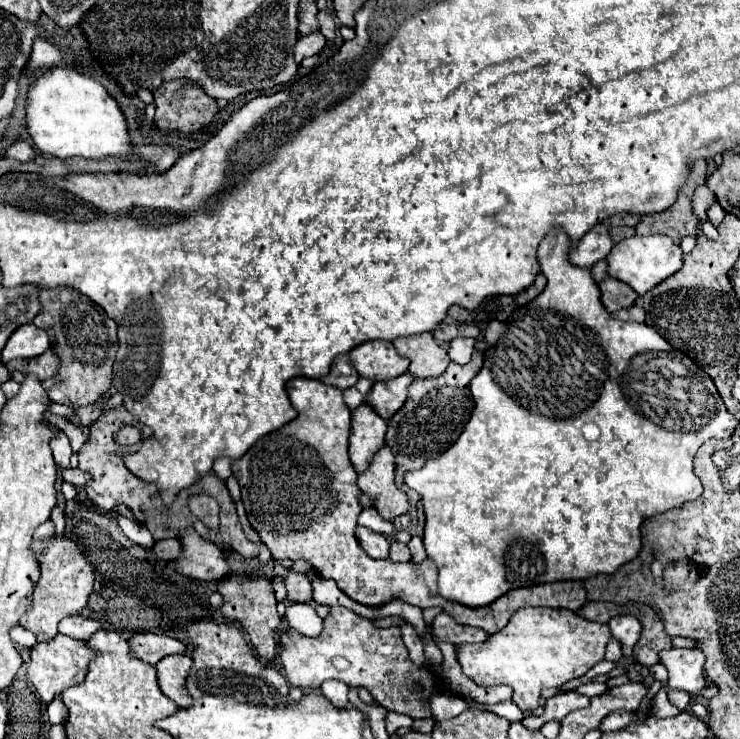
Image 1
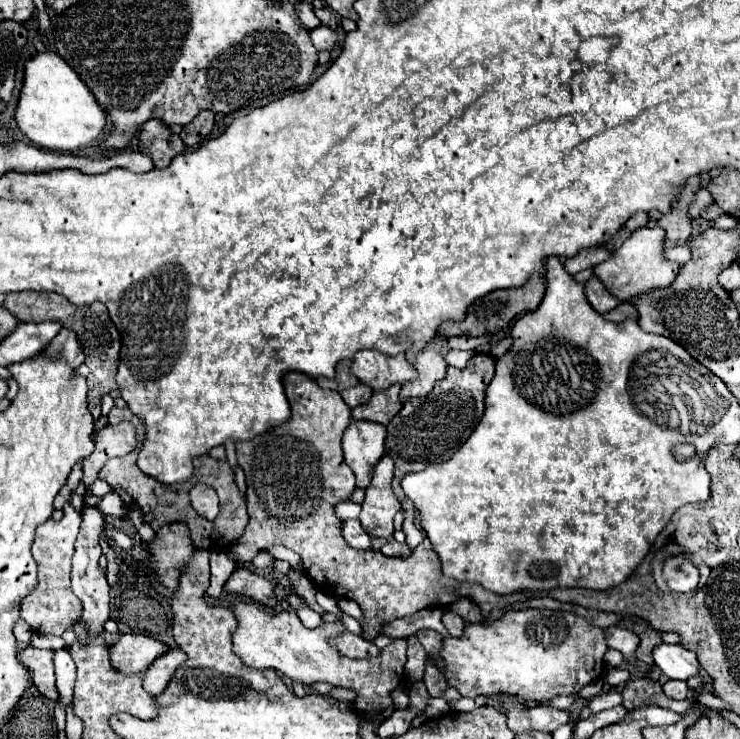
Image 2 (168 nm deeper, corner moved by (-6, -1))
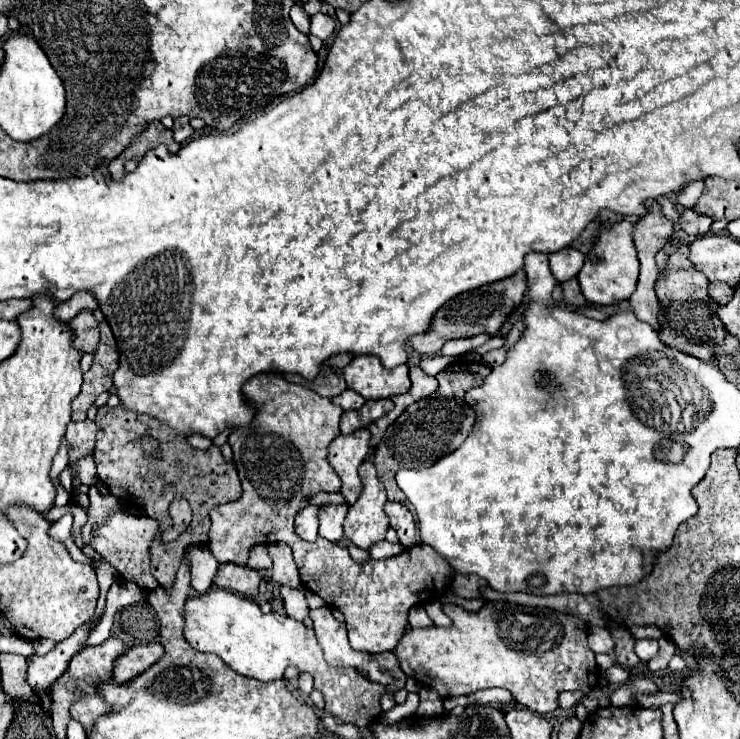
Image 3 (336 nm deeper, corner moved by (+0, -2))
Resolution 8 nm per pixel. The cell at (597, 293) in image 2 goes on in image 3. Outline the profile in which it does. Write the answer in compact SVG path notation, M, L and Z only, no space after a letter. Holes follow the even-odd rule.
M571 278L571 280L567 280L563 284L563 302L569 304L571 308L583 308L583 306L587 306L587 300L581 294L577 278Z

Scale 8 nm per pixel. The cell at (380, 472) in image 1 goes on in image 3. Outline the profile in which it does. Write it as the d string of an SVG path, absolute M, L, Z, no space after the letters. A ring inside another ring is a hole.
M365 460L359 466L359 476L363 480L363 492L359 500L349 506L343 528L345 536L353 544L369 550L371 544L385 540L385 534L389 530L389 518L385 514L387 494L371 460Z

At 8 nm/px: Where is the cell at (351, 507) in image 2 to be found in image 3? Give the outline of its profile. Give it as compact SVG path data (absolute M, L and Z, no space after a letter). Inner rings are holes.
M307 506L297 518L295 518L295 530L299 532L301 538L313 542L317 538L317 532L319 532L319 510L321 506Z

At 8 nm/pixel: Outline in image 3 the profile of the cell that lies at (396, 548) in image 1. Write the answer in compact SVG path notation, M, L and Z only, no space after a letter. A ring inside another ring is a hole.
M387 540L373 544L371 550L369 550L371 558L375 558L375 560L391 558L391 556L397 556L397 554L401 554L401 552L403 552L403 546L401 546L401 544L389 544Z

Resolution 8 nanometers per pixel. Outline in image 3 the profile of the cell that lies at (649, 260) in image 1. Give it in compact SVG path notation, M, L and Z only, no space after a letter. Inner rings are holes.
M627 220L615 224L611 230L603 228L603 232L599 236L601 242L587 256L581 272L577 274L583 296L587 296L589 302L615 304L615 302L627 300L635 292L637 278L639 278L639 260L637 260L637 248L635 248L633 232L635 232L635 224L631 224Z

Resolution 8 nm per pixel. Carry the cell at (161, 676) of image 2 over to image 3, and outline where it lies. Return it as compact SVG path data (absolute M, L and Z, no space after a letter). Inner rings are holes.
M145 644L145 646L133 646L115 662L115 676L113 680L117 684L127 684L129 680L143 674L151 664L163 658L163 646L161 644Z

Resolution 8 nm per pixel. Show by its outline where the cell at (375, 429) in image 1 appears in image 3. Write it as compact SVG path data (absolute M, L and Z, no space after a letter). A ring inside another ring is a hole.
M355 430L347 436L339 434L329 446L327 458L343 482L341 494L345 496L349 506L355 504L355 500L363 492L363 482L357 474L357 468L371 454L373 454L373 446L371 446L369 430Z

